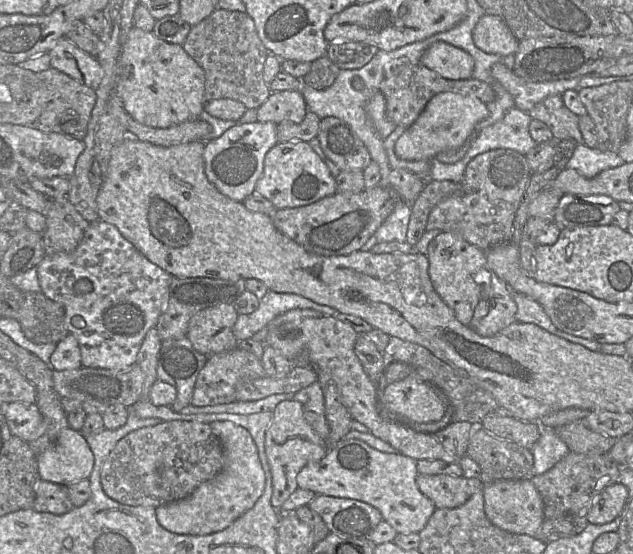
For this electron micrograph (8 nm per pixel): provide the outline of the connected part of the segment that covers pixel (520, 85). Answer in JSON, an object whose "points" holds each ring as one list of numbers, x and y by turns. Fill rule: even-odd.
{"points":[[511,58,507,64,502,62,492,66,492,76,507,90,514,100,514,107,530,111,537,103,553,95,562,95,566,90,579,90,579,78,544,82,528,82,512,71]]}

